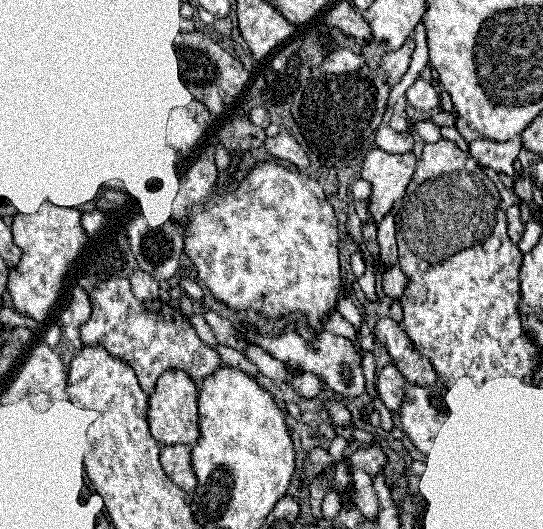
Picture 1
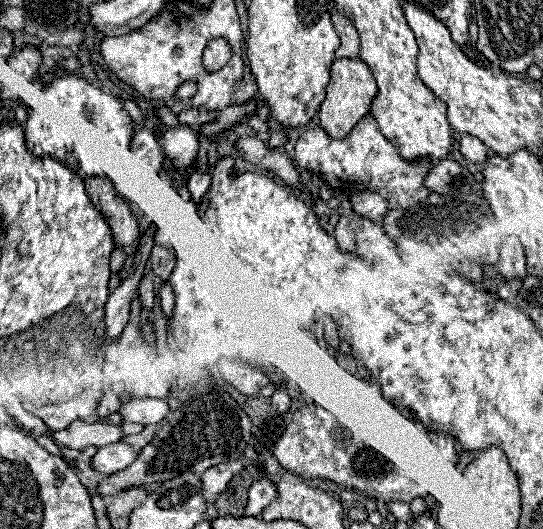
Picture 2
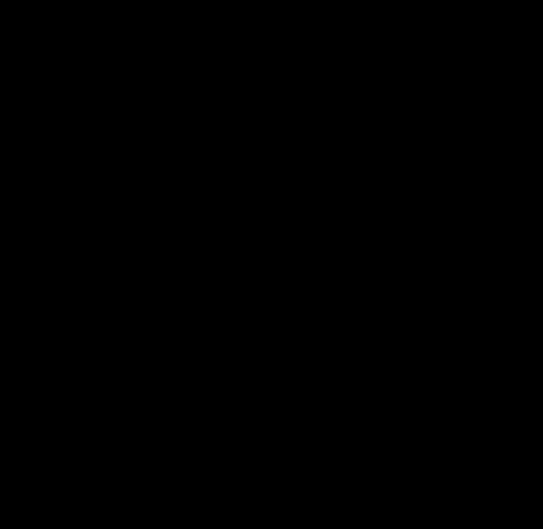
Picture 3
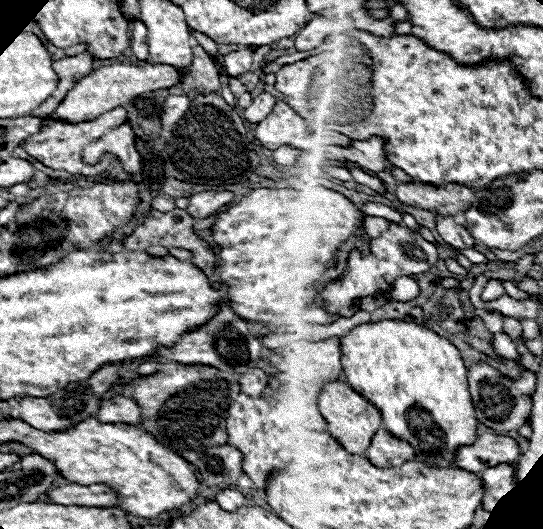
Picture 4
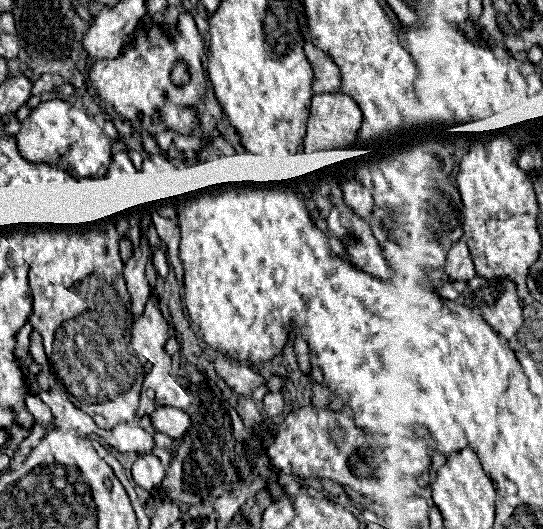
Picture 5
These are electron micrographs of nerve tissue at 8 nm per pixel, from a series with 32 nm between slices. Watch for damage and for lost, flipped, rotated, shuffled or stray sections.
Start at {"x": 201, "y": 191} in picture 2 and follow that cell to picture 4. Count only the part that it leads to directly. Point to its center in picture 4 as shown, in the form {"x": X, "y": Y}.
{"x": 398, "y": 250}

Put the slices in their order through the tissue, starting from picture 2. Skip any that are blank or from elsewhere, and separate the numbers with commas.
2, 5, 1, 4

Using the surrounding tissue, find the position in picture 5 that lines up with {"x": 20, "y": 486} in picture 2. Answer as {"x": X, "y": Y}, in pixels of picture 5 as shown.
{"x": 73, "y": 489}

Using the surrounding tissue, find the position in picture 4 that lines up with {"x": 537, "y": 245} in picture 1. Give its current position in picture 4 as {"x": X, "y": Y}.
{"x": 410, "y": 16}

